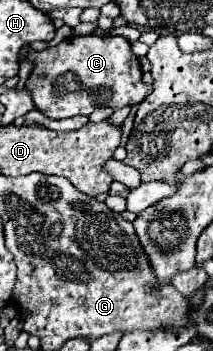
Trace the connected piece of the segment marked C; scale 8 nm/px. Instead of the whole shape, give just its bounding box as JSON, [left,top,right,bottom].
[26,35,152,119]

